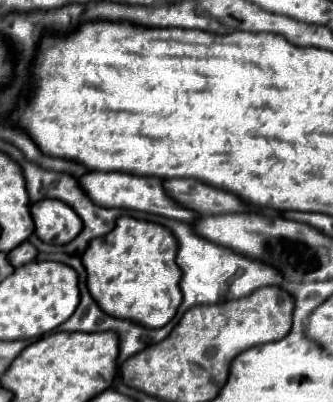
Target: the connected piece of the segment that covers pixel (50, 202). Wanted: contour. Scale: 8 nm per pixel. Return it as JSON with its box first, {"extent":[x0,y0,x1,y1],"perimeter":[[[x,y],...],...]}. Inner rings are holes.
{"extent":[31,199,83,245],"perimeter":[[[41,199],[33,203],[31,215],[35,221],[35,235],[45,243],[65,245],[83,229],[79,215],[57,199]]]}

